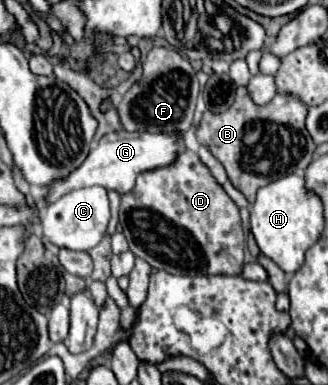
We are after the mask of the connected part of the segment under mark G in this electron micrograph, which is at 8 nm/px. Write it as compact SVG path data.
M118 130L118 132L106 134L100 138L96 148L90 150L90 154L82 162L82 166L78 166L74 172L70 172L70 176L64 176L62 180L54 180L54 184L50 184L46 188L44 200L50 204L70 190L88 188L88 186L102 186L106 190L114 190L120 196L124 196L126 192L130 192L134 188L138 174L174 164L174 160L178 158L178 152L182 152L182 148L184 148L184 136L180 132L126 132L126 130Z

